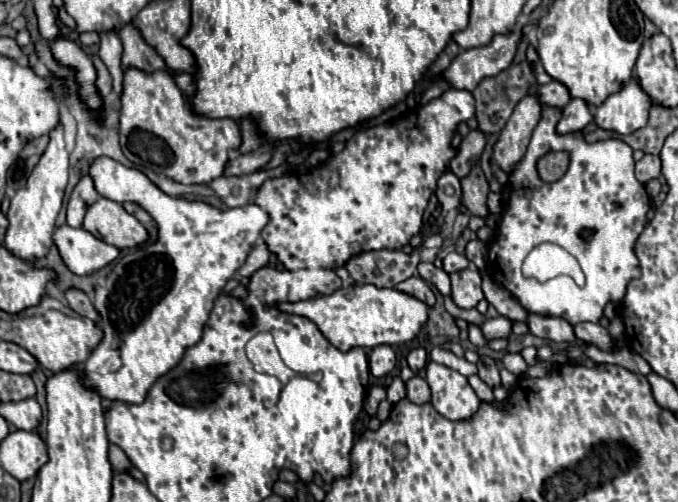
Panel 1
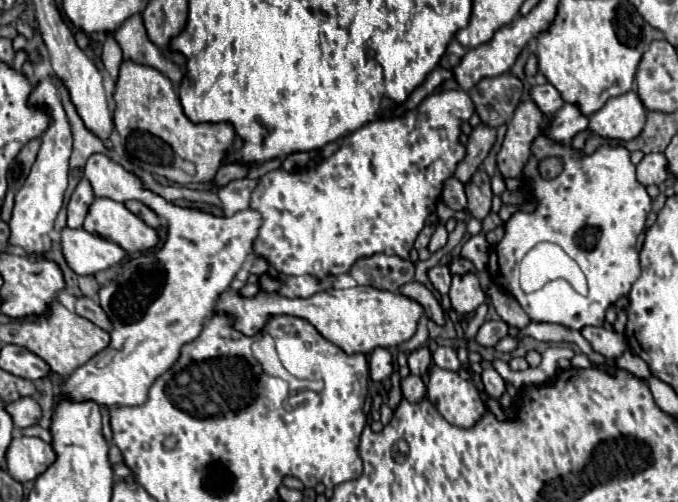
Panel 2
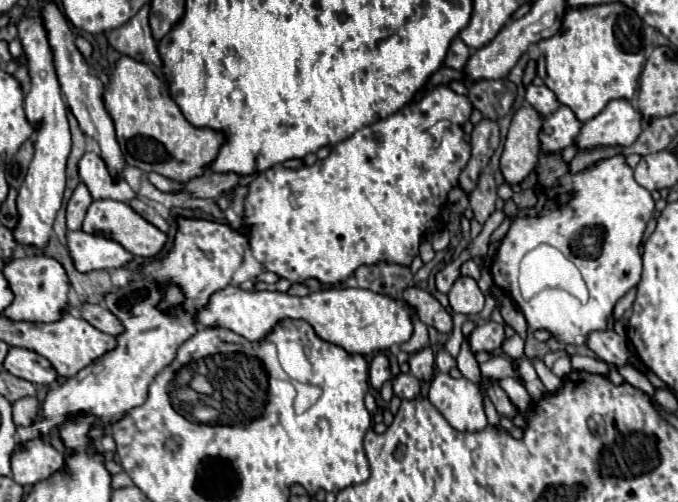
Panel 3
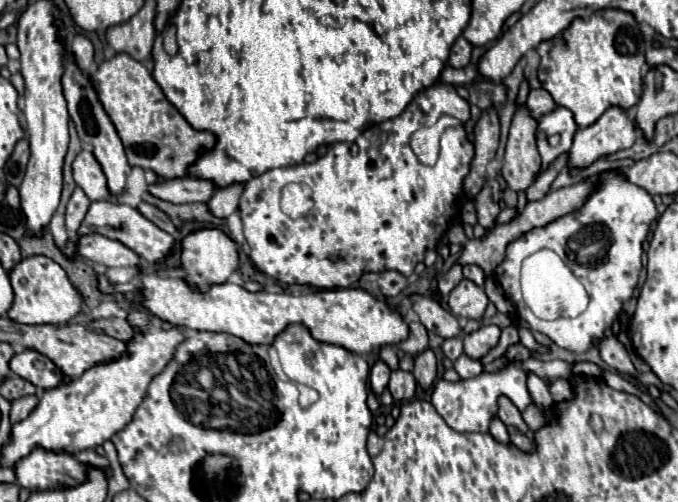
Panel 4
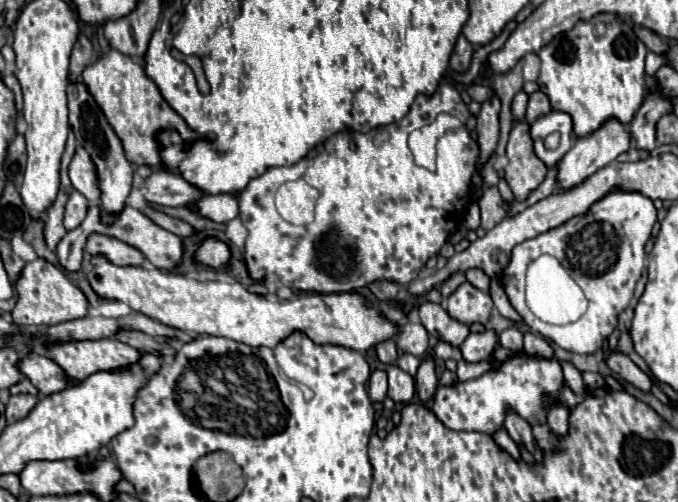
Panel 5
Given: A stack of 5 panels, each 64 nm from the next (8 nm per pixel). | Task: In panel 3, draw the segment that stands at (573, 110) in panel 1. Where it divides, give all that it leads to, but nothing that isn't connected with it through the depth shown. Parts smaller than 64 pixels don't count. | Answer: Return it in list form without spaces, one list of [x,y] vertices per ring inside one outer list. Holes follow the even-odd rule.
[[[560,106],[554,114],[544,118],[542,130],[540,130],[540,144],[544,152],[560,152],[568,148],[578,132],[582,128],[582,122],[576,118],[576,114],[568,106]]]

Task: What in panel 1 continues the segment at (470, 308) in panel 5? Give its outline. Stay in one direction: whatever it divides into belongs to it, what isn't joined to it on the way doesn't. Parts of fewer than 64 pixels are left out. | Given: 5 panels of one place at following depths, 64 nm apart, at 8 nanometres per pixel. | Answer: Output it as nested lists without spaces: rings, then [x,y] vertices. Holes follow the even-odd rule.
[[[468,266],[460,272],[450,274],[452,280],[452,300],[460,308],[474,308],[482,298],[482,288],[480,288],[480,272],[476,266]]]

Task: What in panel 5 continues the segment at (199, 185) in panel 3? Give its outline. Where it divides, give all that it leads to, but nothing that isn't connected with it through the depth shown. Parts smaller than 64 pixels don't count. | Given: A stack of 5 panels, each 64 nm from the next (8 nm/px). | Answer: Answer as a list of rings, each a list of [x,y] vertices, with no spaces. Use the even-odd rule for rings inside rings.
[[[154,170],[146,180],[146,200],[160,206],[186,206],[194,204],[204,196],[200,188],[188,184],[180,174]]]

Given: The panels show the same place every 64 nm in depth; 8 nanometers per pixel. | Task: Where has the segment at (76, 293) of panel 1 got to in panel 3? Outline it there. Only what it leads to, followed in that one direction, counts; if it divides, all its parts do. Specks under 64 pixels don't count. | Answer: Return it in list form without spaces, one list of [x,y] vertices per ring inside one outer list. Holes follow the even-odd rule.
[[[82,304],[80,306],[80,316],[86,322],[90,322],[94,328],[98,328],[106,334],[112,334],[112,336],[118,336],[124,330],[120,320],[100,304]]]

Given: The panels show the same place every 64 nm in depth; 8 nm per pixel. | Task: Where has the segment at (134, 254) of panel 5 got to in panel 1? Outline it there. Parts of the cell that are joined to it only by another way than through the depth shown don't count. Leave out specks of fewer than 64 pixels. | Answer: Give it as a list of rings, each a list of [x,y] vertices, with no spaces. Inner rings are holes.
[[[64,224],[54,230],[52,238],[68,270],[78,276],[92,274],[118,258],[118,250],[114,246],[92,236],[84,228]]]

